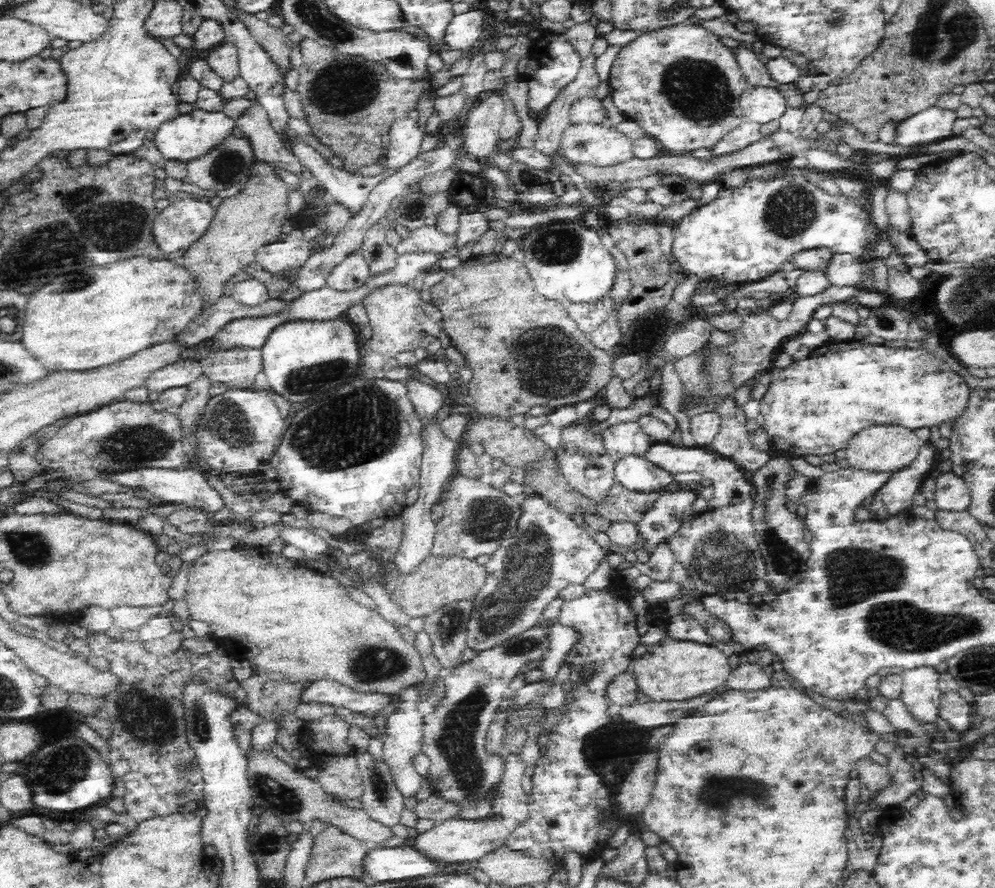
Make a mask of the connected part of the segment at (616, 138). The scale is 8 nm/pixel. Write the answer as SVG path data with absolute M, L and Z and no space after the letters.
M570 124L561 136L560 156L573 164L614 166L635 154L630 138L612 126Z

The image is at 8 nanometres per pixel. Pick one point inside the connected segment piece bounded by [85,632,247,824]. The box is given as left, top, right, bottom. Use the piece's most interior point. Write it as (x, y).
(148, 740)

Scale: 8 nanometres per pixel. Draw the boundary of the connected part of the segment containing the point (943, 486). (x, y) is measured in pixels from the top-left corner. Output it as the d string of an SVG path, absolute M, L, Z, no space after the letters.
M948 473L936 474L937 489L933 499L937 510L966 511L971 503L970 487L960 476Z

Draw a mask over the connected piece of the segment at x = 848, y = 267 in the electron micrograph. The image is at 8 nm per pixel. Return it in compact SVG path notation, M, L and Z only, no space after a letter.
M833 254L824 273L832 286L859 286L863 281L861 262L852 254Z

